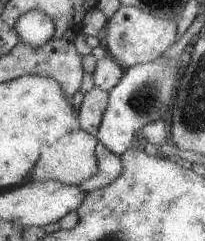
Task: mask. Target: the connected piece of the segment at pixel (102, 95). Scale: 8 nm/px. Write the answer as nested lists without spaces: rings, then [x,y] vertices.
[[[97,85],[89,93],[85,93],[85,99],[79,109],[79,119],[81,119],[79,129],[91,133],[93,137],[99,137],[103,117],[109,109],[109,99],[111,99],[111,93],[105,89],[99,89]]]

